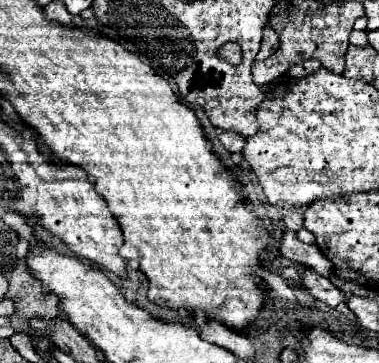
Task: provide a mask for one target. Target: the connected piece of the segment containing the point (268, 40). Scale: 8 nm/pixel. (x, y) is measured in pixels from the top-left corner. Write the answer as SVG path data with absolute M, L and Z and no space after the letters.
M264 27L264 37L262 37L262 47L260 47L260 51L258 51L258 55L256 55L256 61L264 61L264 59L268 59L276 49L278 49L278 35L276 35L276 31L272 31L270 27Z

